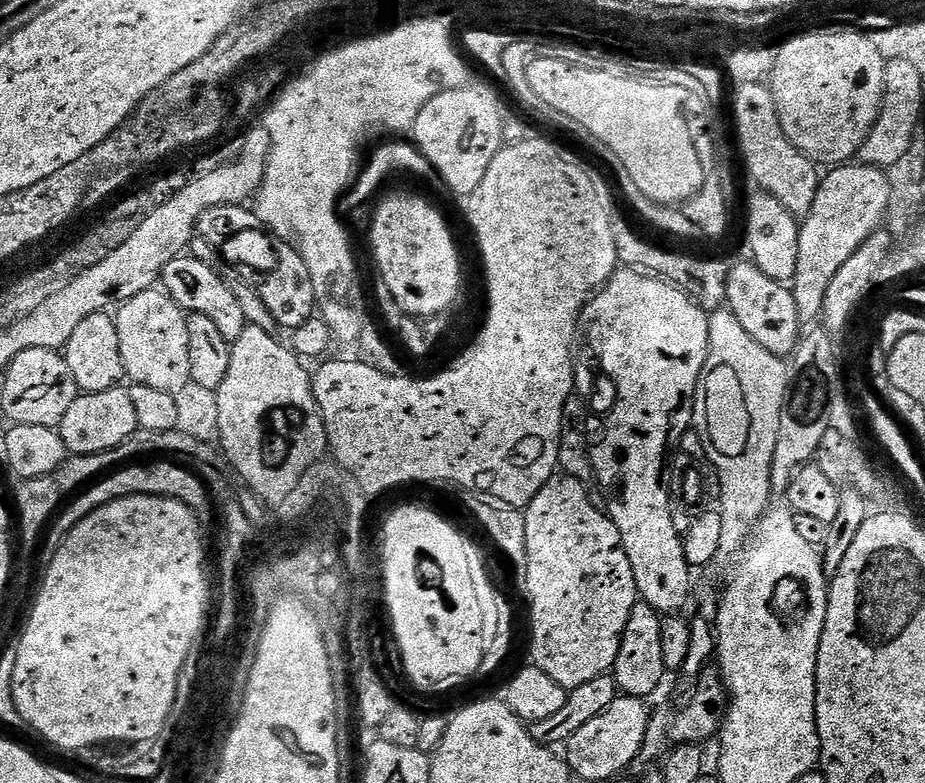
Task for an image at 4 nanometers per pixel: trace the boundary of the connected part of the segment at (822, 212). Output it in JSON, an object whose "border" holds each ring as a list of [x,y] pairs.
{"border":[[[861,162],[837,165],[827,172],[821,179],[809,212],[800,224],[798,267],[790,286],[799,318],[806,326],[823,315],[826,289],[843,263],[883,225],[883,215],[890,206],[894,187],[885,169]]]}

